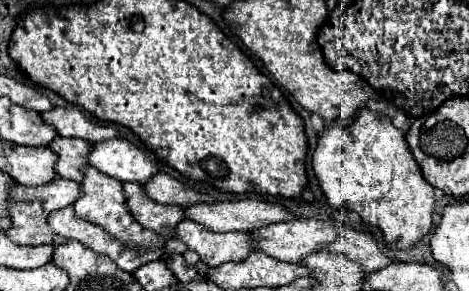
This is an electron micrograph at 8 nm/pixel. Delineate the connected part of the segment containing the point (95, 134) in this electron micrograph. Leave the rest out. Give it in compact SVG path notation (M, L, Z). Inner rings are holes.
M76 106L70 108L54 108L52 112L44 112L42 120L52 124L60 136L72 136L72 138L82 138L90 140L92 144L104 142L118 138L120 132L114 126L104 126L90 122Z

